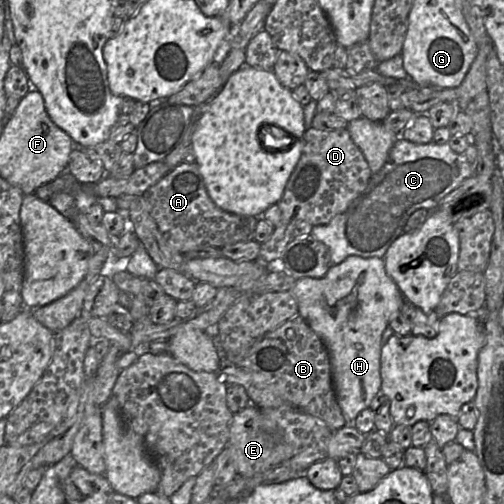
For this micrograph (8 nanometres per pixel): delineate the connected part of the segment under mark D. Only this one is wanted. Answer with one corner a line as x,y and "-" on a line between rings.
308,128
302,137
301,157
277,203
281,222
269,240
261,244
258,260
267,266
278,266
286,246
293,239
292,233
298,222
306,221
312,226
328,224
362,194
371,175
363,153
352,141
347,129
323,131

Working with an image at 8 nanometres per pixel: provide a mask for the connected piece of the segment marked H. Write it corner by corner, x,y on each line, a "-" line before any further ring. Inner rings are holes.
349,256
338,265
332,265
328,272
322,278
304,277
297,279
291,289
291,293
295,297
298,305
298,314
306,321
310,328
320,337
323,341
330,358
332,380
335,390
338,405
346,421
346,426
352,426
357,415
364,409
370,408
373,399
380,394
381,389
381,376
380,376
380,356
382,341
381,337
389,326
389,322
393,315
400,312
401,301
404,297
398,289
394,281
387,275
384,260
382,258
362,258
359,256

